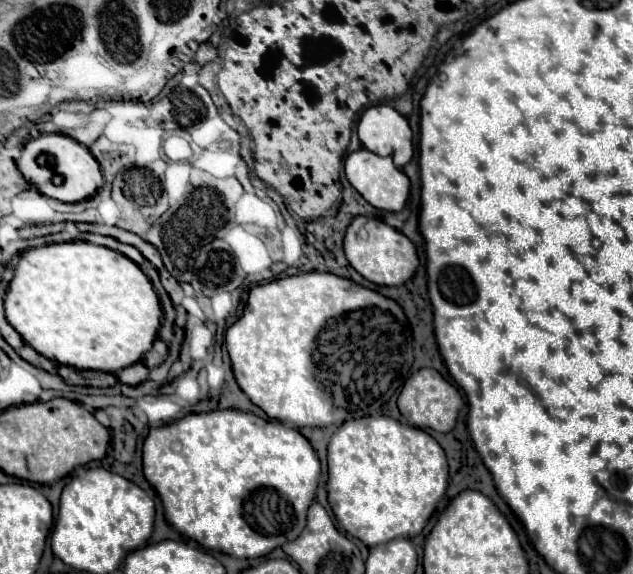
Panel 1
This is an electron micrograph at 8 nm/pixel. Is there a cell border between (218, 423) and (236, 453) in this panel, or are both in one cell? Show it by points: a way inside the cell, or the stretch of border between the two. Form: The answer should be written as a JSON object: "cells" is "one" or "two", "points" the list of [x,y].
{"cells":"one","points":[[223,438]]}

